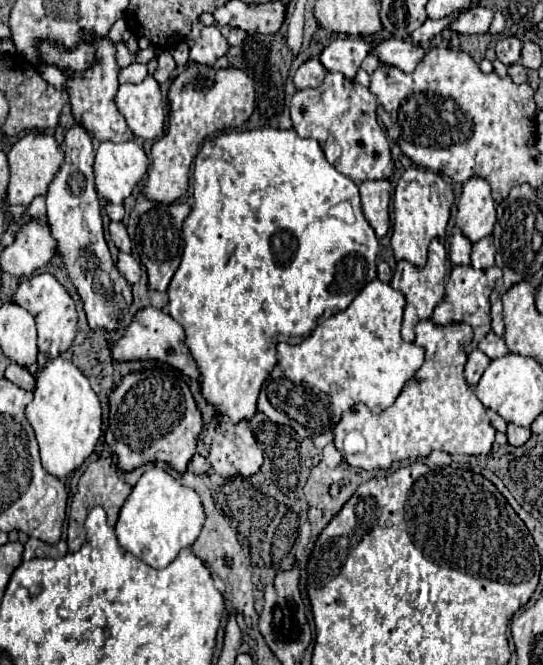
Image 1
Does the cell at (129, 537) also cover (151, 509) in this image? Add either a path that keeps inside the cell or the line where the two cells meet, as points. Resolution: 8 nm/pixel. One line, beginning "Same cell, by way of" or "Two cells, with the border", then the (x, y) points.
Same cell, by way of (137, 524)

